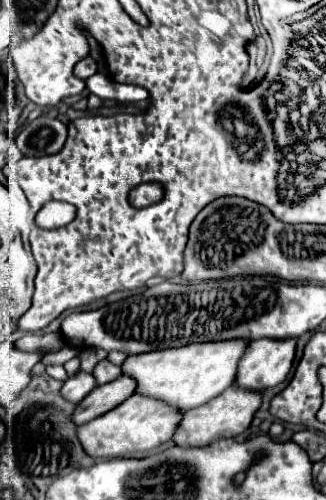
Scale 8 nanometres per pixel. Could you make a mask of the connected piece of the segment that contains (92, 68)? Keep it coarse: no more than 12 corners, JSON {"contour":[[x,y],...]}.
{"contour":[[90,56],[74,66],[80,80],[96,74],[96,62]]}

